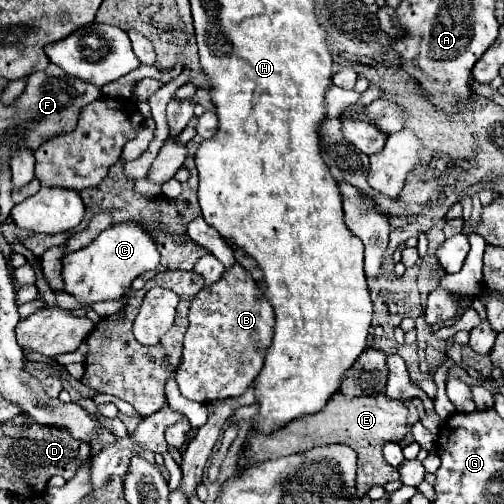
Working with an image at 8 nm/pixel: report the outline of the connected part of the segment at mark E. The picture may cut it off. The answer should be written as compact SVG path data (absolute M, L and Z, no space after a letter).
M338 392L324 406L324 410L310 414L310 416L302 416L298 420L292 420L290 424L286 424L284 428L274 432L274 436L254 434L248 442L250 446L246 448L246 456L240 460L240 464L282 458L282 456L304 452L304 450L324 446L330 442L348 444L358 454L356 488L358 488L358 496L364 496L372 486L386 484L386 482L392 482L398 478L398 470L392 468L388 462L384 462L382 448L386 442L400 442L408 430L410 430L408 408L406 408L404 400L390 400L386 396L386 392L380 392L378 396L360 396L360 398L358 396L350 398L350 396L344 396L342 392Z

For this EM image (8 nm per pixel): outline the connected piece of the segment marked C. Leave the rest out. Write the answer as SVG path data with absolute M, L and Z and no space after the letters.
M122 220L108 226L90 246L64 256L64 292L72 294L84 306L92 306L100 300L120 300L124 288L128 288L136 276L146 270L156 270L160 264L158 244L152 238L154 236L150 236L150 232L146 232L146 228L136 220Z

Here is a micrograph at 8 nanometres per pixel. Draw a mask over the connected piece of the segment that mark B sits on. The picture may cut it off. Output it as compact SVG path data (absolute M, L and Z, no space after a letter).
M234 260L230 268L224 270L222 280L210 284L208 288L200 290L190 300L190 312L188 312L188 332L184 336L184 352L182 352L182 364L176 372L176 380L180 386L182 396L196 402L212 402L218 398L234 398L242 396L246 388L250 388L252 380L256 378L256 372L262 368L262 354L256 350L258 342L268 342L274 328L274 314L272 308L266 302L258 300L258 288L250 272L242 268Z

